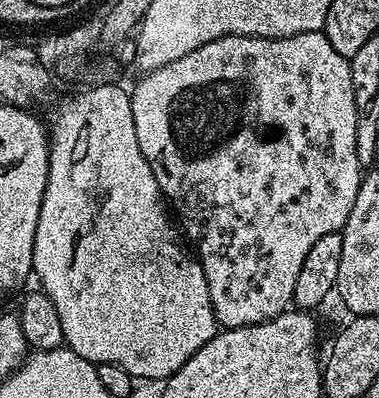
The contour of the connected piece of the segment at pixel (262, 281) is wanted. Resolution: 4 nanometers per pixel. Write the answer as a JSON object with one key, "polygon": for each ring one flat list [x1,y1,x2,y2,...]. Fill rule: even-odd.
{"polygon":[[322,31,289,37,247,37,228,33,210,43,202,43,202,47,190,51,190,55,182,55,182,59,174,59,174,63,166,63,166,67,158,67,139,79,141,81,130,89,138,147,142,147,142,155,146,163,150,163,150,171,154,171,154,179,158,179,163,200,170,203,171,212,183,236,190,245,192,240,191,248,206,275,206,287,210,287,210,301,217,326,226,329,250,327,289,312,293,304,294,283,298,283,298,271,302,263,306,263,310,247,314,247,322,235,341,232,346,219,350,219,354,199,358,199,362,166,356,142,358,115,351,60,338,55]]}

